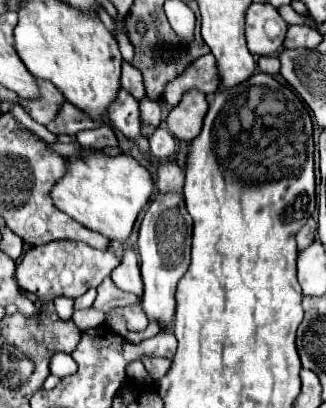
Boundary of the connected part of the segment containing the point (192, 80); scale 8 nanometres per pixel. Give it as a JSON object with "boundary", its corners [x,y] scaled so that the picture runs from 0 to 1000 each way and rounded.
{"boundary":[[[647,132],[604,142],[567,172],[567,181],[525,196],[512,206],[500,235],[518,255],[537,260],[537,255],[549,255],[555,235],[592,216],[610,225],[629,225],[629,230],[647,230],[672,216],[672,176],[660,176],[660,142]]]}

